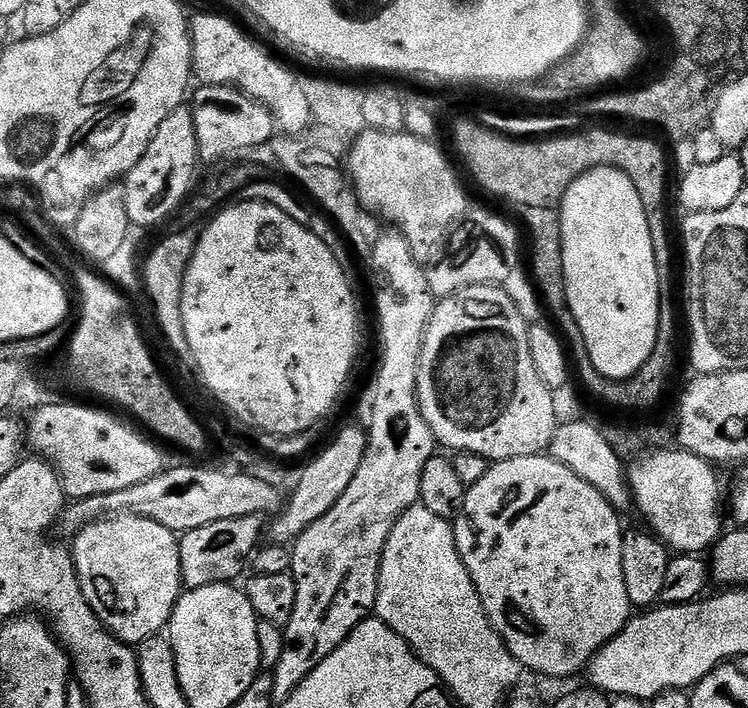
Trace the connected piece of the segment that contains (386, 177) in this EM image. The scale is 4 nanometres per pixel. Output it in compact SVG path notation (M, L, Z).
M364 130L352 144L352 153L346 158L346 172L350 177L351 187L356 187L355 199L365 213L373 212L384 220L393 224L395 231L406 238L413 252L423 254L432 252L443 245L446 233L455 225L456 221L469 211L470 204L464 197L464 188L456 177L454 169L448 165L448 160L435 148L432 140L409 136L404 130L399 132L373 132Z

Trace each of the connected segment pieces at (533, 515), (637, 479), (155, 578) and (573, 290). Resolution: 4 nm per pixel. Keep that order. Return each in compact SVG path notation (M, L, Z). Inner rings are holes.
M548 454L495 461L483 478L465 491L464 505L454 521L458 554L478 590L478 598L482 598L482 606L492 629L508 643L510 654L520 663L521 669L528 671L529 668L530 671L541 672L544 676L572 676L575 672L583 673L588 663L598 654L598 650L610 643L628 625L634 609L626 594L626 578L622 578L624 532L616 516L619 516L617 509L612 508L610 502L606 502L606 498L602 498L602 494L598 494L598 490L590 486L590 482L582 482L582 478L574 474L574 470L562 466Z
M683 450L650 451L631 461L627 469L635 507L648 519L647 527L676 554L704 554L721 539L726 525L720 517L720 476L709 461Z
M114 516L88 524L71 541L70 551L86 602L90 602L94 614L98 614L98 618L123 644L138 646L146 638L159 636L167 629L182 591L177 533L146 518Z
M591 168L566 190L558 205L562 230L562 270L568 306L582 330L590 359L599 375L614 381L639 373L654 350L659 330L660 275L650 222L634 182L617 168Z

